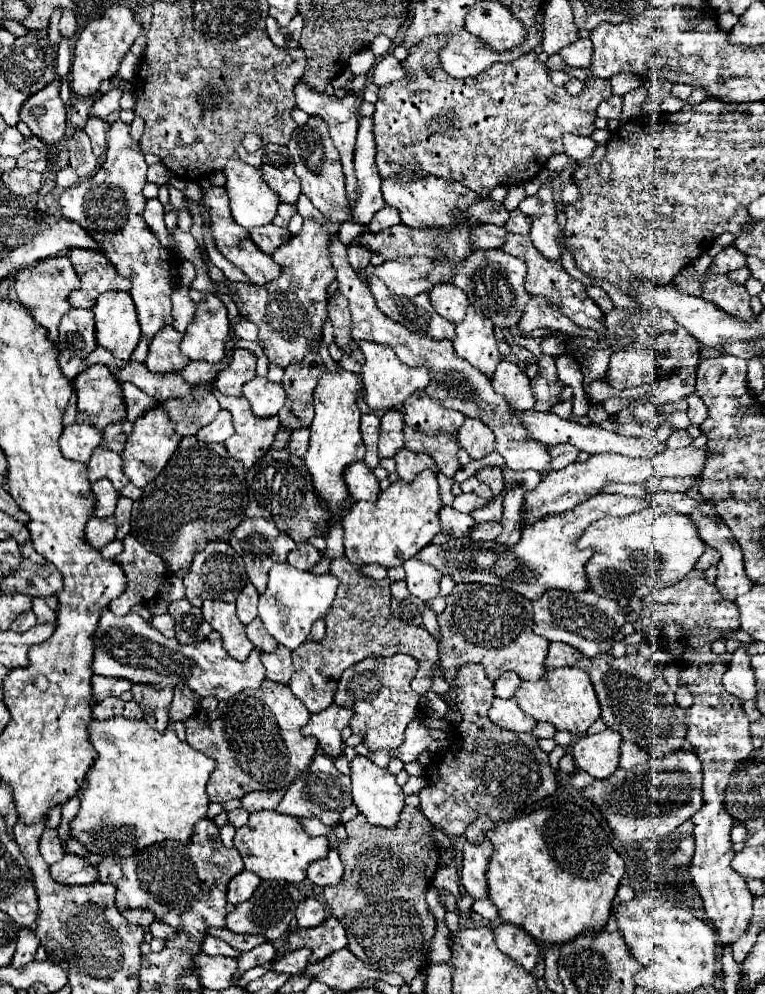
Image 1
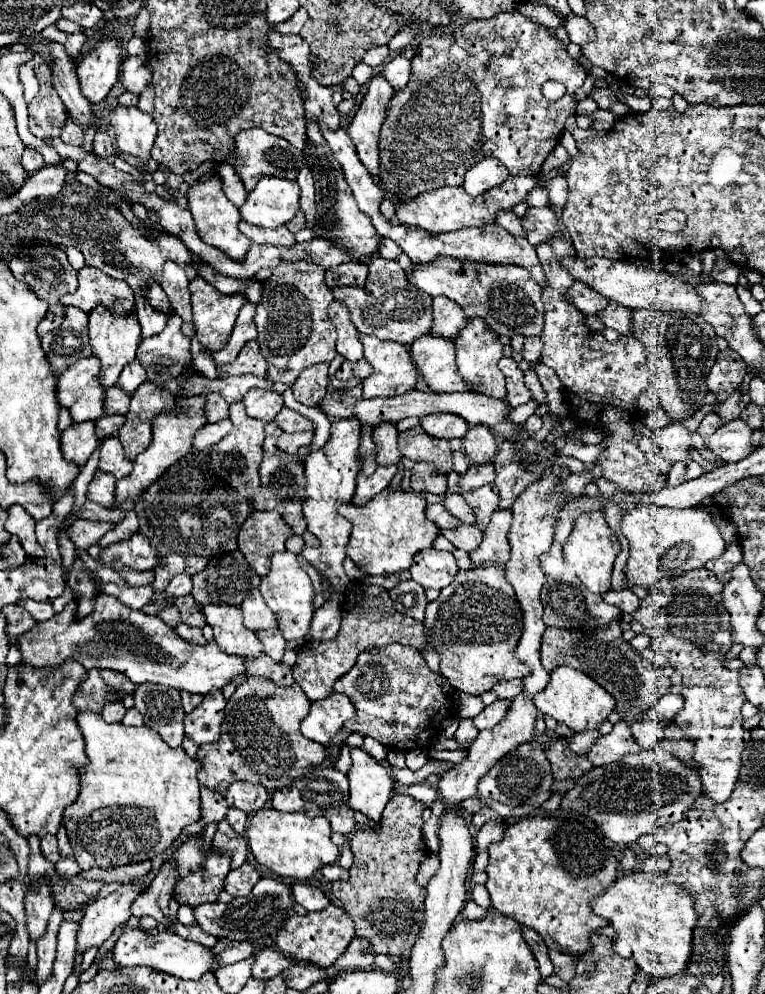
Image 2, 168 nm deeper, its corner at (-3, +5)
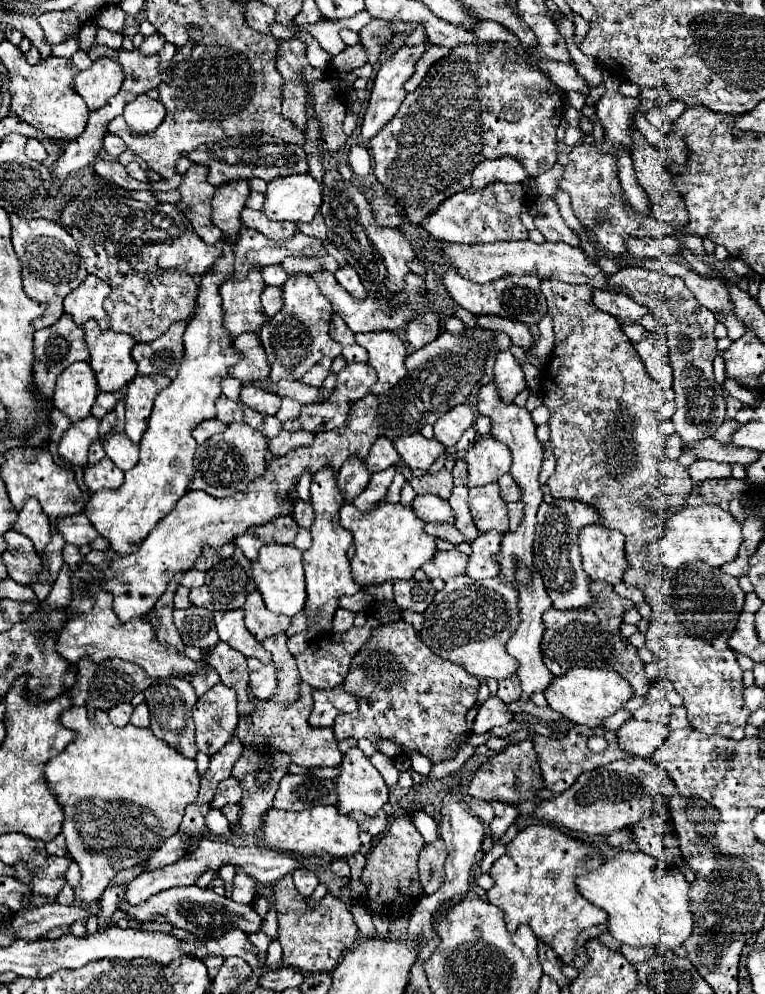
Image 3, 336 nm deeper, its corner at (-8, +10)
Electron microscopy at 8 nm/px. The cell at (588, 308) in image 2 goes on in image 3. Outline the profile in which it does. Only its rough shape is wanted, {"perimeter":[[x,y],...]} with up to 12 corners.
{"perimeter":[[592,292],[610,316],[640,320],[648,310],[620,292]]}

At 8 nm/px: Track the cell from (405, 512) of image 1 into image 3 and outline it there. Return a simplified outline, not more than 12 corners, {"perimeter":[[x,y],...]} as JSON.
{"perimeter":[[412,506],[340,508],[358,584],[408,580],[432,560]]}

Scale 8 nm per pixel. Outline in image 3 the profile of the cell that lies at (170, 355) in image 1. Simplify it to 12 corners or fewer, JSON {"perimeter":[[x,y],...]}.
{"perimeter":[[176,322],[156,340],[136,344],[140,374],[176,378],[184,356]]}

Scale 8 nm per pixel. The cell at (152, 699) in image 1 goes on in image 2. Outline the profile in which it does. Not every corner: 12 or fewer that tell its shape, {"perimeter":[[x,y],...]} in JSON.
{"perimeter":[[139,685],[135,707],[145,725],[181,747],[183,707],[177,689]]}

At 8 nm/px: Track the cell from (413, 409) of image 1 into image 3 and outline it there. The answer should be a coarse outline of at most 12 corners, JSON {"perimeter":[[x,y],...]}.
{"perimeter":[[458,404],[434,424],[434,438],[452,448],[474,426],[468,404]]}

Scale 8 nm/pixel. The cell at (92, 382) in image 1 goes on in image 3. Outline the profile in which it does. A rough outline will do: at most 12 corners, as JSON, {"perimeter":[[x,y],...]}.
{"perimeter":[[86,360],[56,380],[54,408],[76,422],[90,414],[100,388]]}

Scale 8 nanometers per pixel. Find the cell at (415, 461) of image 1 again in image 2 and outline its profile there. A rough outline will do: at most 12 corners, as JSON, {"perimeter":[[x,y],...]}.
{"perimeter":[[415,463],[411,489],[445,495],[447,475],[429,463]]}

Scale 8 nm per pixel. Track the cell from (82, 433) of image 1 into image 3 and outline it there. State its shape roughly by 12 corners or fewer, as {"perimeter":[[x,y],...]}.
{"perimeter":[[94,416],[72,422],[58,442],[58,454],[84,466],[98,436]]}

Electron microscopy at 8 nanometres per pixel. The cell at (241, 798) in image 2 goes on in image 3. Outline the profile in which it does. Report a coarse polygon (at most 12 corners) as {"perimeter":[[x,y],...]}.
{"perimeter":[[232,776],[220,782],[212,808],[238,804],[242,784]]}

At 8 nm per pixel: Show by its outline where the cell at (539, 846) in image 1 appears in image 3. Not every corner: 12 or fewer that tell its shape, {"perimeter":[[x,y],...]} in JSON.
{"perimeter":[[532,824],[492,864],[488,902],[562,962],[606,922],[576,878],[604,854]]}

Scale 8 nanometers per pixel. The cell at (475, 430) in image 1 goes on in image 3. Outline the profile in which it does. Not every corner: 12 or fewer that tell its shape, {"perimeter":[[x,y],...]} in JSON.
{"perimeter":[[492,436],[468,450],[470,486],[510,470],[510,450]]}

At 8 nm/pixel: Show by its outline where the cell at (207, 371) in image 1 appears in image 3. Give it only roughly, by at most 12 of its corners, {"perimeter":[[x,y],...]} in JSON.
{"perimeter":[[266,286],[262,312],[274,316],[282,308],[280,288]]}

